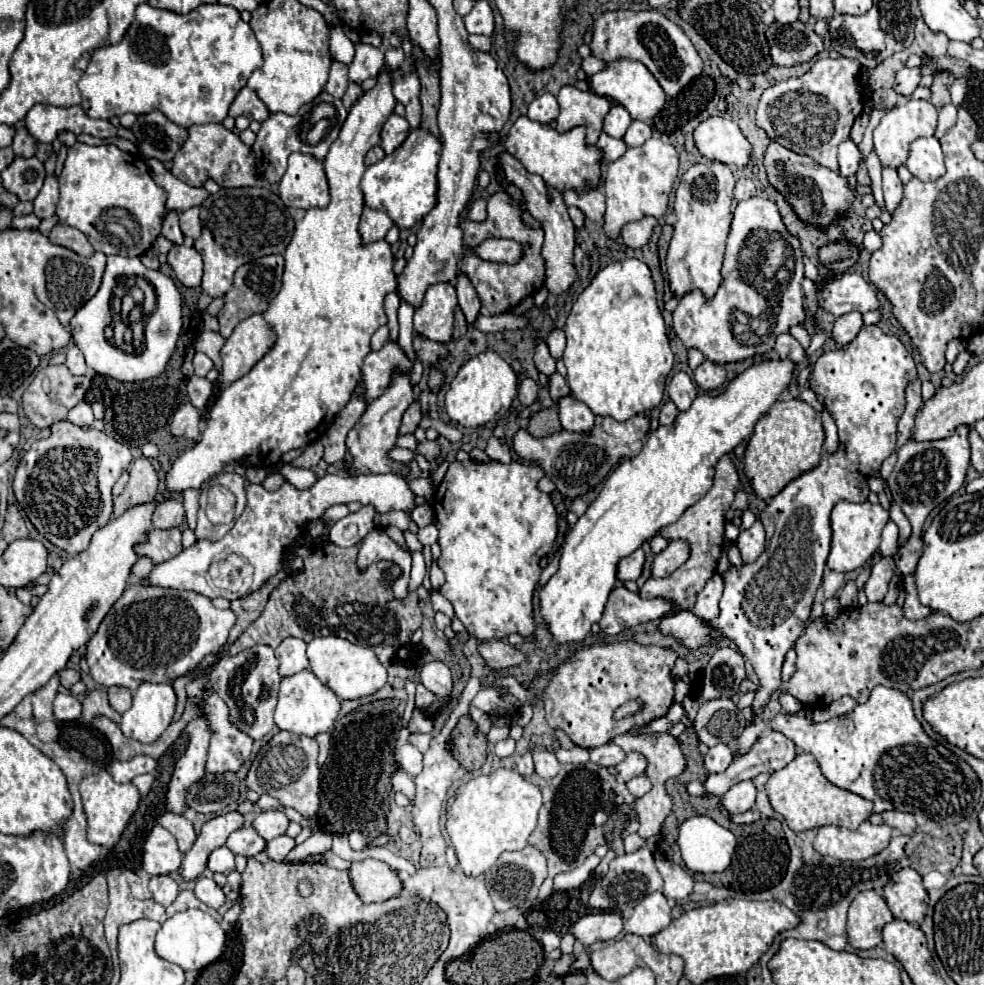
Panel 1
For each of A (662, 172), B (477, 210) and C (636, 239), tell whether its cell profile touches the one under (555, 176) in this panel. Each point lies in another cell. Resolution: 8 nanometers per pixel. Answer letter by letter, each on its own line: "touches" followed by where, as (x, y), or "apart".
A: touches (602, 176)
B: apart
C: apart

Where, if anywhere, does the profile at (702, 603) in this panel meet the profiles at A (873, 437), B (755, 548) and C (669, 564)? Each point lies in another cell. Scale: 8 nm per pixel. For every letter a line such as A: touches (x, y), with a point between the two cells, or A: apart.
A: touches (719, 600)
B: apart
C: apart

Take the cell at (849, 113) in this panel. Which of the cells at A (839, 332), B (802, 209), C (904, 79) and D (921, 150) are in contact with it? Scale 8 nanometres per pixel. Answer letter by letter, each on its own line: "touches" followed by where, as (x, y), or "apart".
A: apart
B: touches (805, 155)
C: apart
D: apart

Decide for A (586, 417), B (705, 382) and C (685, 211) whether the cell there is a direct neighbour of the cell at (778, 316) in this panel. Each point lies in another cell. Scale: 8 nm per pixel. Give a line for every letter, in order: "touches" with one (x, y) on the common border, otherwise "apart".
A: apart
B: touches (714, 362)
C: touches (720, 269)

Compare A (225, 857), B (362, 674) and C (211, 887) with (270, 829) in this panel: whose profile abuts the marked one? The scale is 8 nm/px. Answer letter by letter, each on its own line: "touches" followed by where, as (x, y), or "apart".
A: apart
B: apart
C: apart

